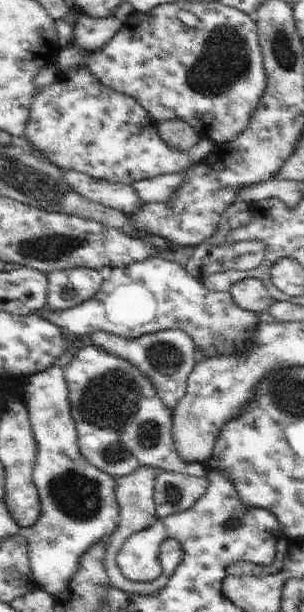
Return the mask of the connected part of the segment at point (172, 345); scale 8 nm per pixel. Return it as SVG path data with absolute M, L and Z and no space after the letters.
M165 329L134 339L110 332L97 331L87 337L87 342L134 364L141 374L151 381L164 405L171 411L185 396L188 376L193 372L199 357L196 342L181 329Z

